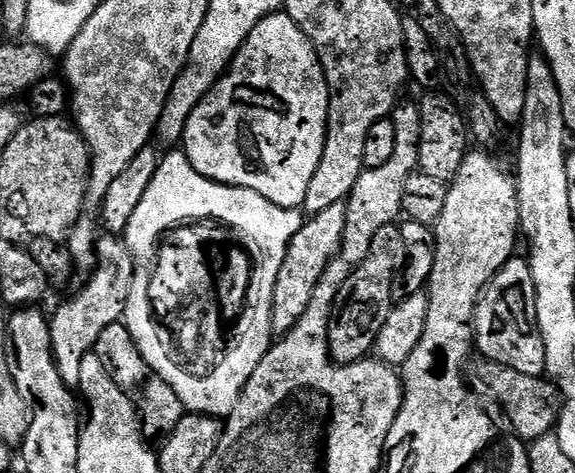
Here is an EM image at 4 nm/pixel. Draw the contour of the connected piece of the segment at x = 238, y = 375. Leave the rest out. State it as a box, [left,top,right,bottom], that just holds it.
[121,152,304,420]

